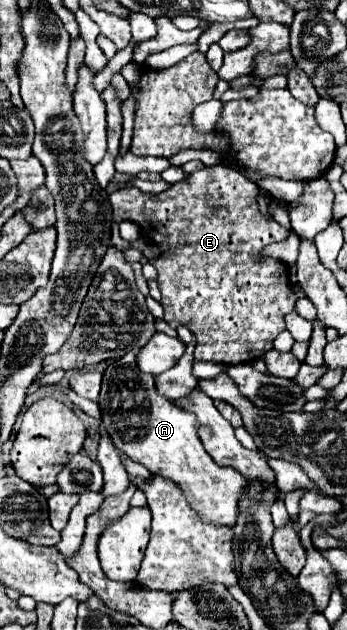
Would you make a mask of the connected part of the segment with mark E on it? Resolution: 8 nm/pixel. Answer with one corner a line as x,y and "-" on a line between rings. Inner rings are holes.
219,163
187,175
183,181
171,185
167,191
157,195
145,195
135,187
121,189
109,195
113,219
117,223
137,223
141,227
141,235
159,245
161,257
153,259
151,263
159,273
157,283
163,295
163,319
171,327
187,325
193,331
197,339
197,361
237,365
261,359
267,351
273,349
273,339
283,331
283,317
295,307
297,295
289,289
285,263
263,257
261,253
269,243
287,239
289,231
283,231
279,223
275,223
273,219
265,219
259,213
257,193
259,187
249,181
241,171

